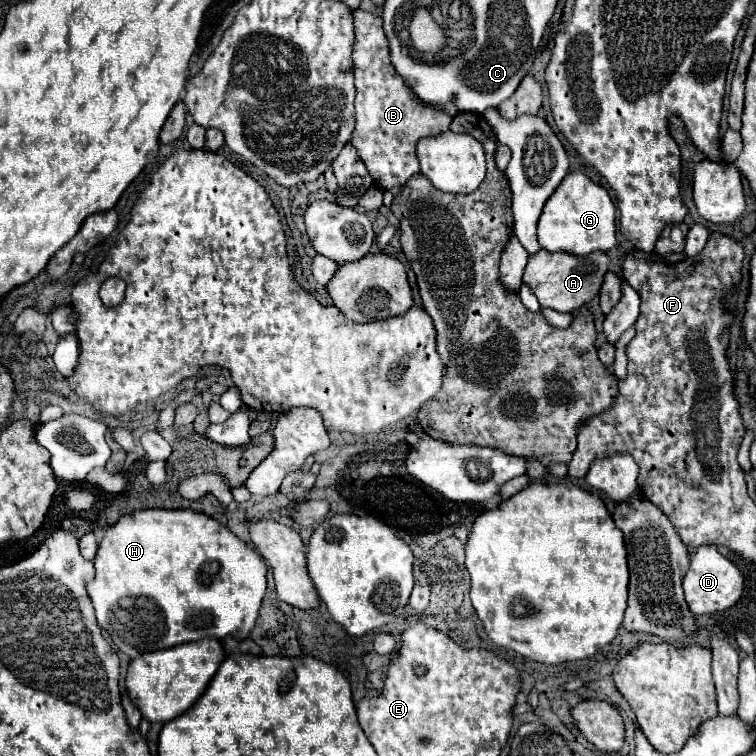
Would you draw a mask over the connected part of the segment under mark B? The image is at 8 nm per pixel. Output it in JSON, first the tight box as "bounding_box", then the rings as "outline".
{"bounding_box":[352,10,452,190],"outline":[[[354,10],[354,24],[356,24],[356,44],[354,44],[354,78],[356,78],[356,128],[352,132],[352,144],[356,146],[358,156],[364,162],[374,183],[383,190],[402,187],[408,178],[420,172],[416,160],[416,142],[422,136],[434,136],[448,130],[452,116],[440,108],[420,102],[420,98],[404,84],[402,76],[396,72],[390,60],[388,38],[382,28],[382,18],[368,14],[364,10]]]}

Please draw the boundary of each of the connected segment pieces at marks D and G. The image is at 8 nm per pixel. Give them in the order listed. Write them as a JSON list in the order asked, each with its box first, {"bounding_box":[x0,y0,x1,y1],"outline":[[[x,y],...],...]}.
[{"bounding_box":[684,546,744,616],"outline":[[[702,546],[694,552],[690,560],[690,570],[684,576],[684,596],[690,606],[690,610],[700,616],[700,614],[710,614],[710,612],[722,612],[728,610],[744,590],[744,576],[734,566],[728,558],[724,558],[716,546]]]},{"bounding_box":[538,172,616,256],"outline":[[[570,172],[560,188],[548,198],[538,224],[538,242],[548,252],[568,252],[574,256],[586,256],[590,252],[608,252],[616,246],[616,208],[608,196],[608,190],[594,184],[582,172]]]}]

